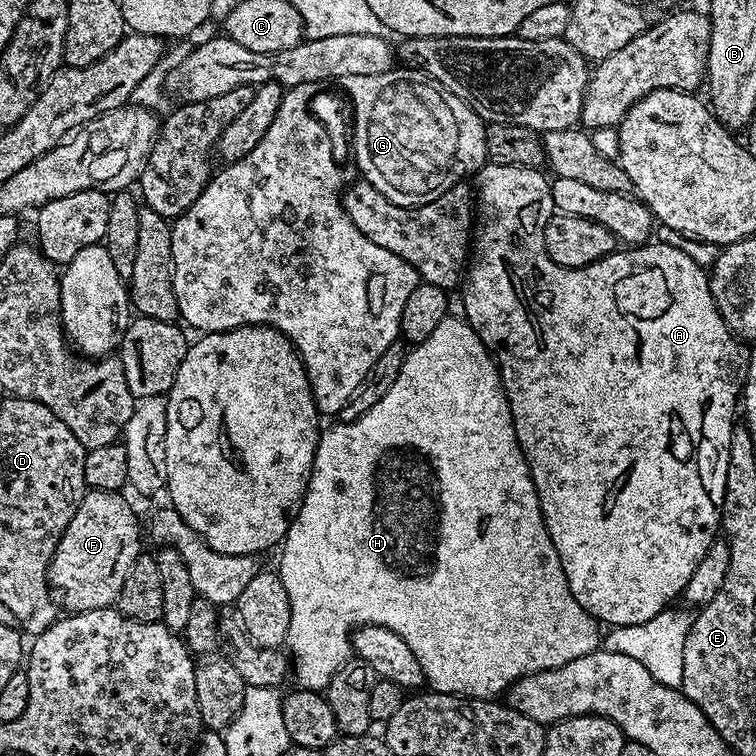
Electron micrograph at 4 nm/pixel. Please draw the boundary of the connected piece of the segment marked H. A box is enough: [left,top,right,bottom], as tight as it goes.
[278,316,601,697]

